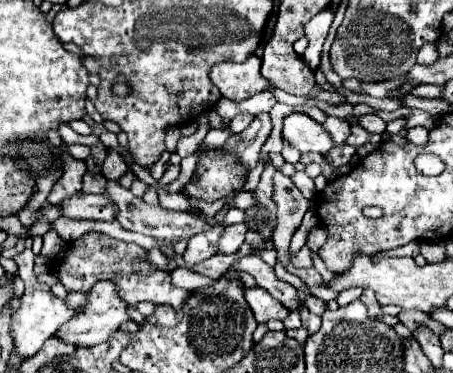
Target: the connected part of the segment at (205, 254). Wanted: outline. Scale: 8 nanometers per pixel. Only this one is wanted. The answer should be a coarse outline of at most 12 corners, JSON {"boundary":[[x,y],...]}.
{"boundary":[[223,225],[191,237],[185,263],[195,263],[213,257]]}

